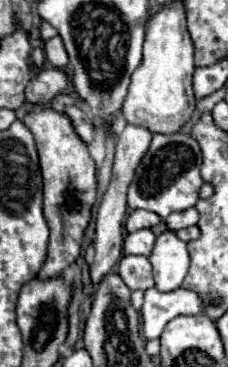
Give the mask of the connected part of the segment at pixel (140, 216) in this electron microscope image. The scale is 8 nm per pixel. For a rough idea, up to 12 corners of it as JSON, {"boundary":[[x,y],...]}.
{"boundary":[[133,210],[127,216],[127,232],[153,228],[161,218],[149,210]]}

